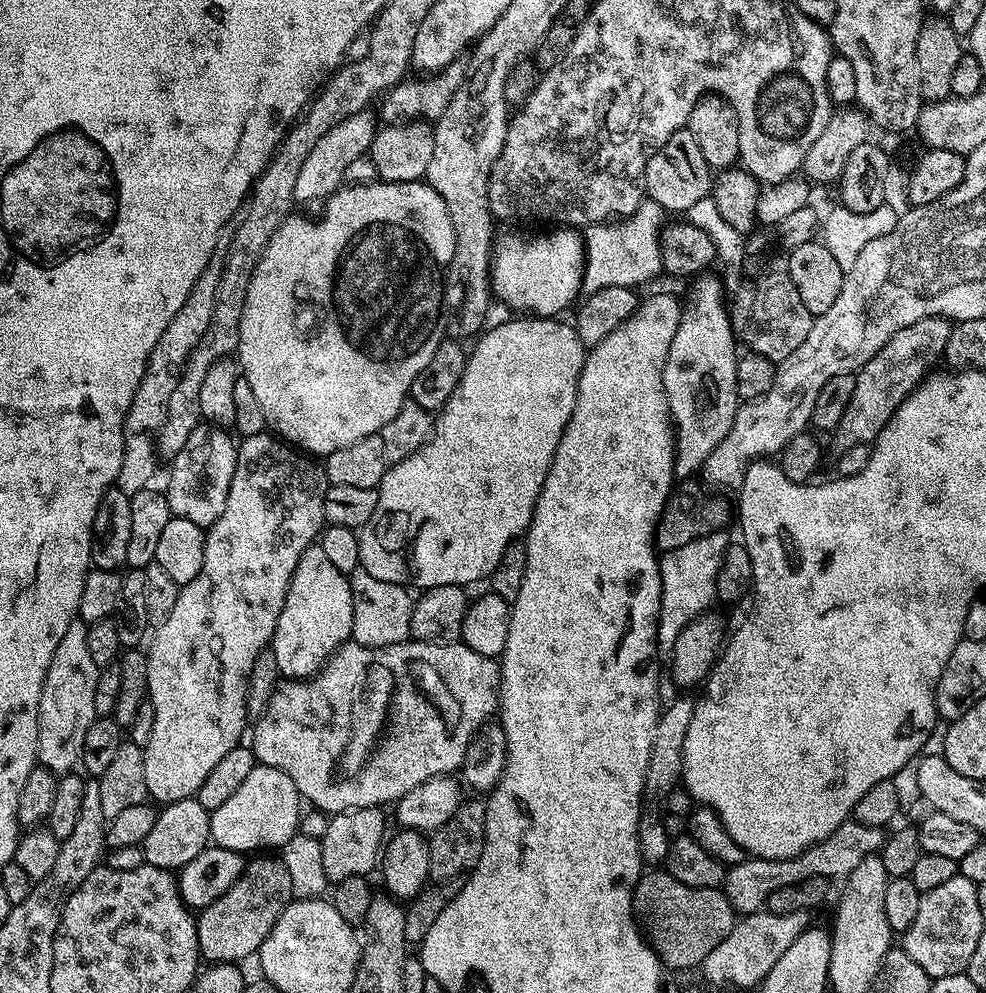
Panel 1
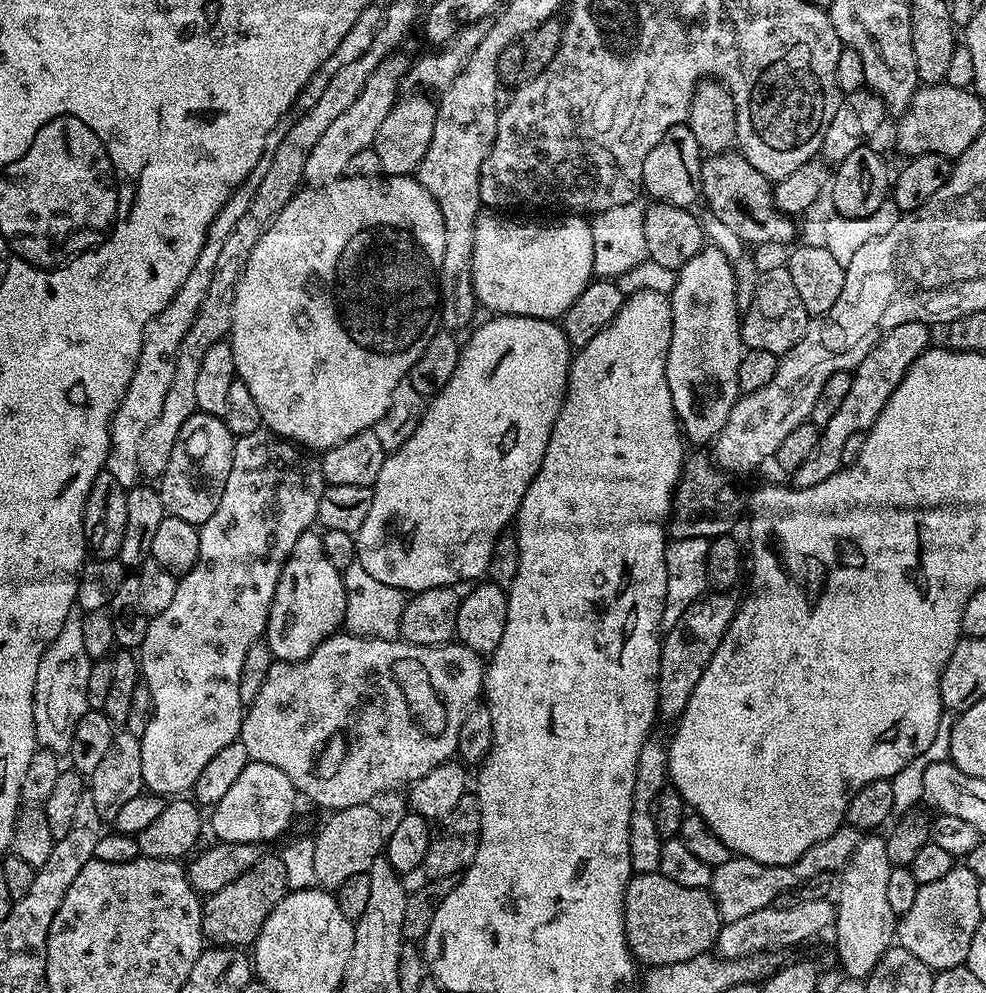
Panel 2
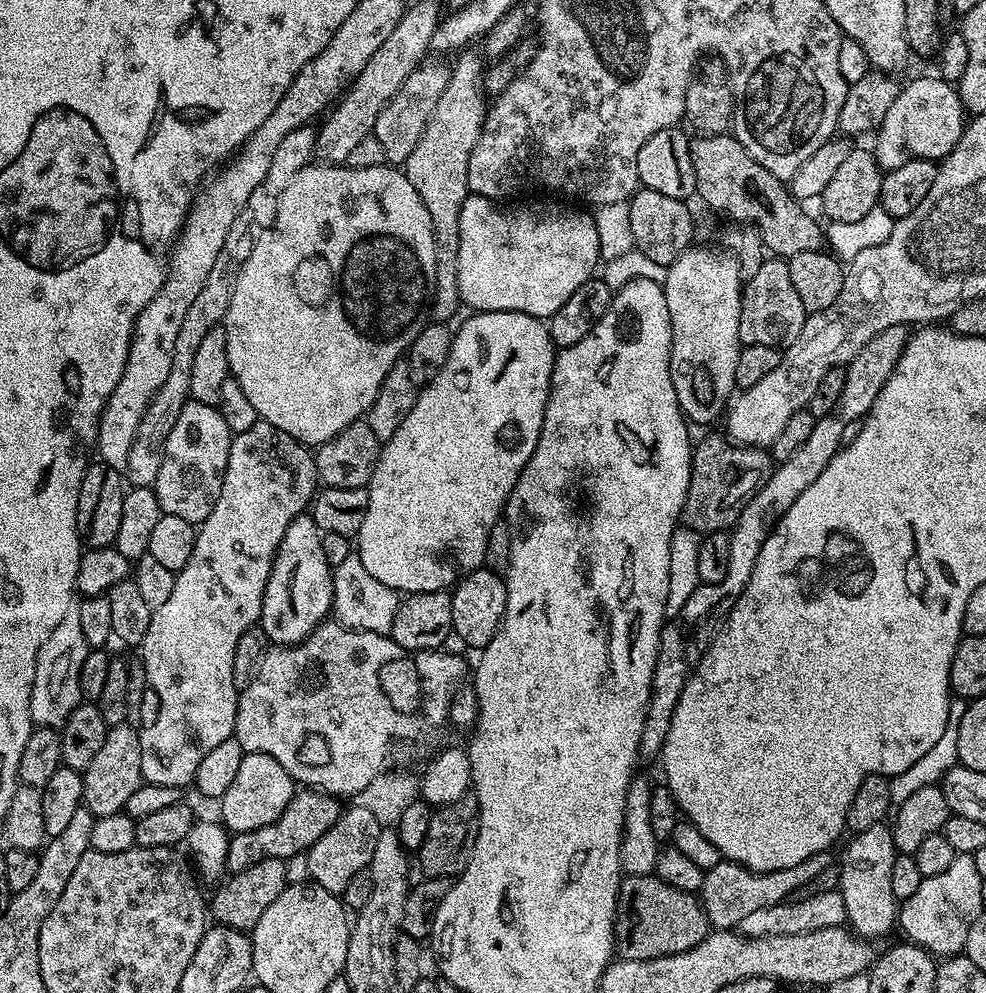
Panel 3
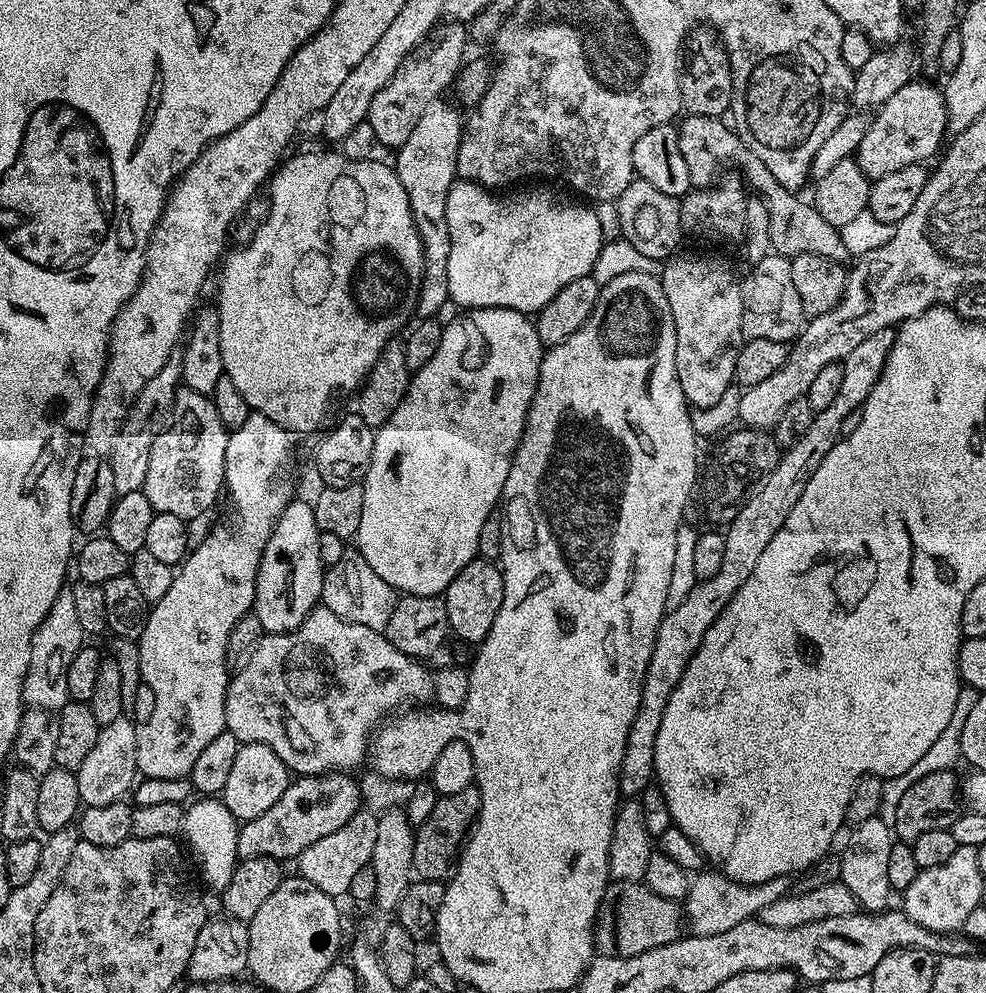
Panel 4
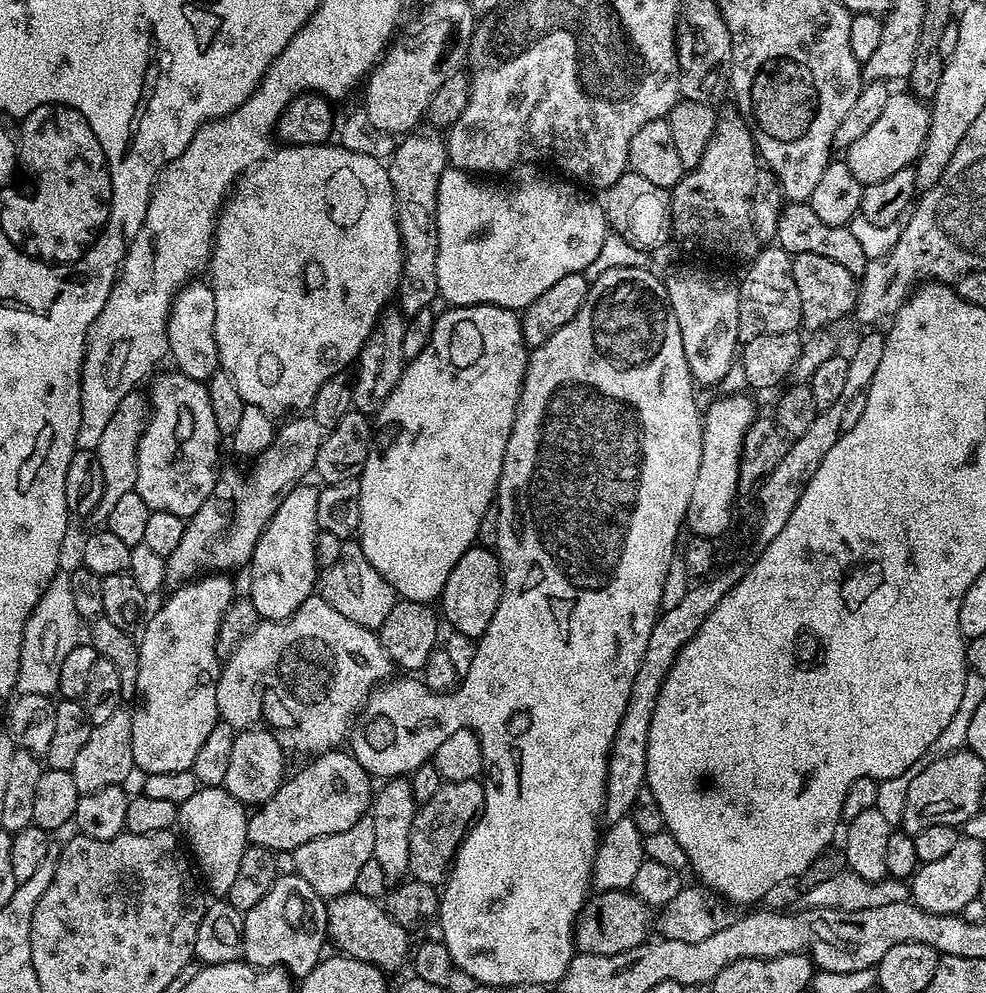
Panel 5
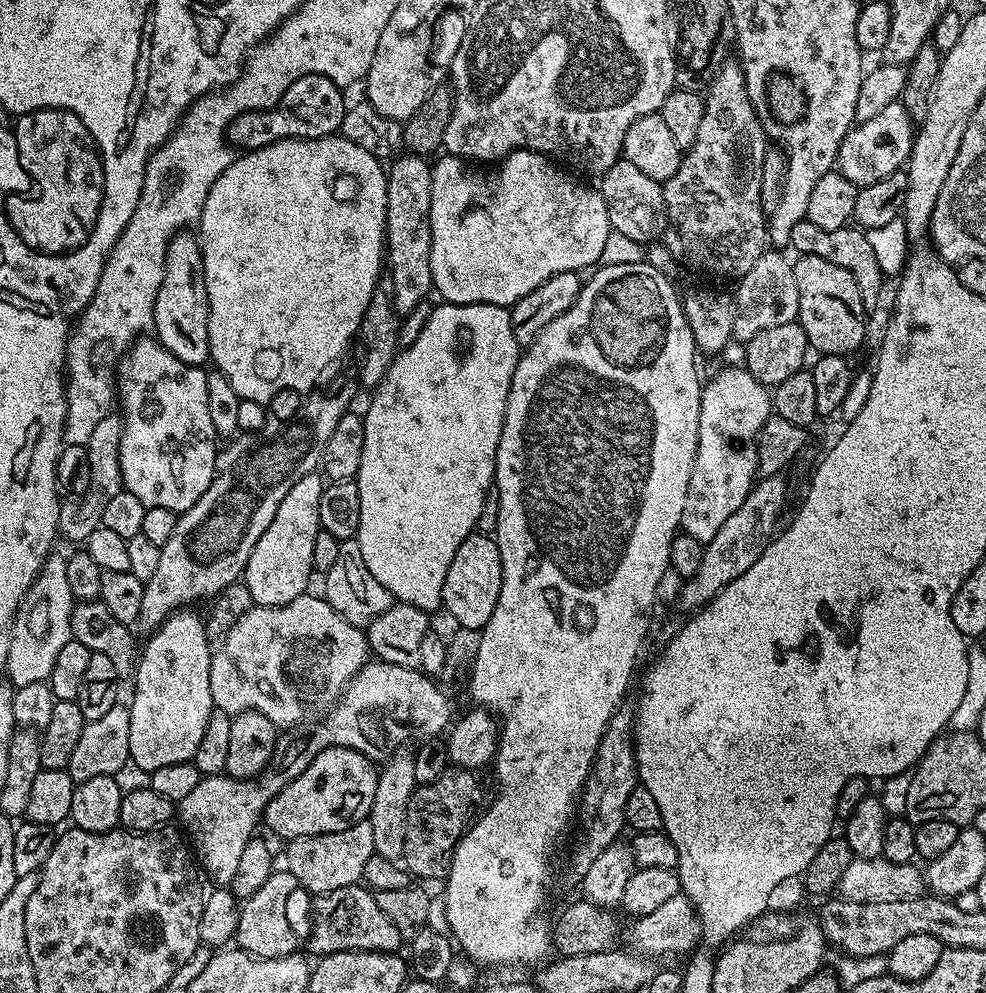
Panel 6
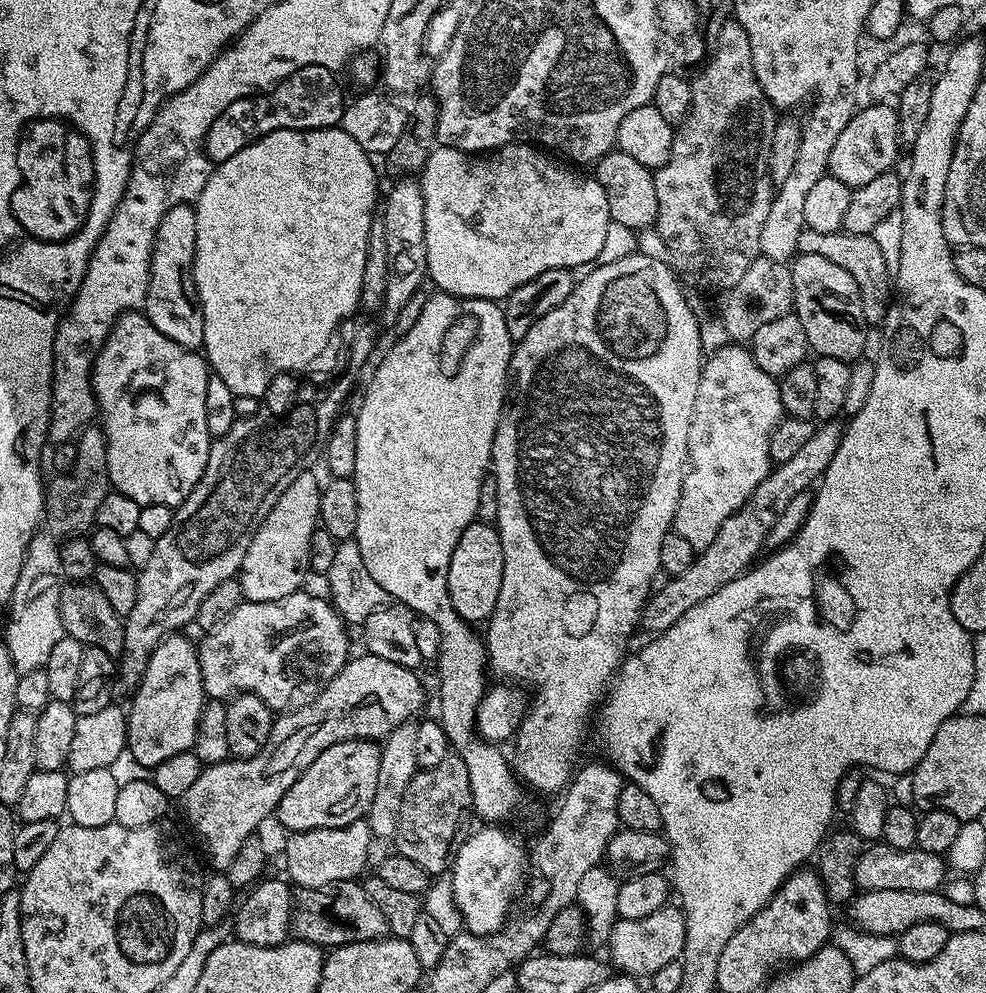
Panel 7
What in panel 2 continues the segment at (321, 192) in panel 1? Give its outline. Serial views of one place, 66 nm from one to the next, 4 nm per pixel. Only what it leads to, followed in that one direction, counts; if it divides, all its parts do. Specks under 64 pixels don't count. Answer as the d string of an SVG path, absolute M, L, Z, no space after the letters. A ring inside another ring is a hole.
M400 55L387 56L373 70L370 78L366 78L366 86L362 86L358 98L354 98L352 105L343 114L338 114L338 118L334 118L334 122L330 122L330 127L323 132L322 138L318 138L318 143L314 146L314 150L310 150L310 158L306 158L304 167L304 180L309 185L319 186L329 184L331 180L339 180L345 175L346 166L350 158L354 158L354 154L375 145L378 130L386 114L390 114L390 110L396 105L403 78L410 67L410 60Z

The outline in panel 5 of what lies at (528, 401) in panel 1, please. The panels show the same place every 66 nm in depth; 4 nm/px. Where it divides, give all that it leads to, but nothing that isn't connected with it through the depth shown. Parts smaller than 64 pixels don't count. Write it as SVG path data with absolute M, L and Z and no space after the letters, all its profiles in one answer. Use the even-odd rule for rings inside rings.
M466 304L452 306L447 310L449 312L436 316L436 325L422 354L405 363L402 378L398 378L398 386L394 386L390 398L386 398L380 411L375 413L374 443L359 478L362 518L358 543L362 554L366 554L370 566L374 566L374 570L378 570L378 574L390 582L397 597L423 604L439 601L446 586L446 578L450 578L450 570L454 570L458 558L462 558L462 554L466 554L466 550L476 544L478 522L482 522L482 514L486 514L486 510L496 500L496 487L502 474L502 458L506 458L506 442L510 442L530 355L530 349L524 343L520 316L513 309L499 308L496 304Z

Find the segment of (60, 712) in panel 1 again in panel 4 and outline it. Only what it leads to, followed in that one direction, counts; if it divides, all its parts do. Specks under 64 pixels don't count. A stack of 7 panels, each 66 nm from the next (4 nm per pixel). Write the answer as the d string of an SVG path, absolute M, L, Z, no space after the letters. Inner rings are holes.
M71 590L62 591L58 594L58 598L54 598L54 606L50 606L46 618L32 636L30 666L22 682L22 698L29 709L40 709L56 714L70 703L66 670L70 662L74 662L74 654L78 654L78 650L85 647L85 644L86 635L81 623L78 622L74 594Z

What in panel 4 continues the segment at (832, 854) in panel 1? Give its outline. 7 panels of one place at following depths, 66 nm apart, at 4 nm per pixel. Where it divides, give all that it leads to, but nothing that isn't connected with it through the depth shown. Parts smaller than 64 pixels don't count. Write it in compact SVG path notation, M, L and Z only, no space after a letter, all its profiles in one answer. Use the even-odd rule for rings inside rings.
M701 870L691 877L688 895L682 901L682 911L691 935L723 934L725 930L738 926L738 922L759 917L770 902L778 902L778 898L789 895L789 892L790 880L787 876L770 878L770 882L761 884L739 884L719 870Z

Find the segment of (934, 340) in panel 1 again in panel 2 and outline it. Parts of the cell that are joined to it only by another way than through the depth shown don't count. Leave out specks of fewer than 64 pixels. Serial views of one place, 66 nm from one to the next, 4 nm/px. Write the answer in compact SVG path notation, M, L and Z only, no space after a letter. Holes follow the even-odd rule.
M922 321L902 322L902 326L894 326L894 330L887 332L883 338L862 358L862 362L852 372L852 381L850 390L846 393L846 399L843 400L842 406L820 428L820 440L817 442L817 448L798 466L796 472L791 473L790 480L797 488L809 488L818 486L818 482L826 482L834 473L839 472L842 467L842 446L846 446L846 438L850 434L859 432L867 433L872 423L882 414L890 394L902 382L906 370L914 363L915 360L923 353L928 351L930 341L928 341L929 325Z

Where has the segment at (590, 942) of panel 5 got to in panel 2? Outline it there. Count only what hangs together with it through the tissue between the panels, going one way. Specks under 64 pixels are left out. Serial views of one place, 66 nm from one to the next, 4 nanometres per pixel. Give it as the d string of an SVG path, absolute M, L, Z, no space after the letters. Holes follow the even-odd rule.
M660 871L637 872L626 886L624 895L624 933L628 948L637 961L644 966L657 968L670 966L674 962L690 962L690 958L698 958L713 951L720 933L722 921L718 914L716 899L708 888L691 888L681 886L679 882L670 882Z

